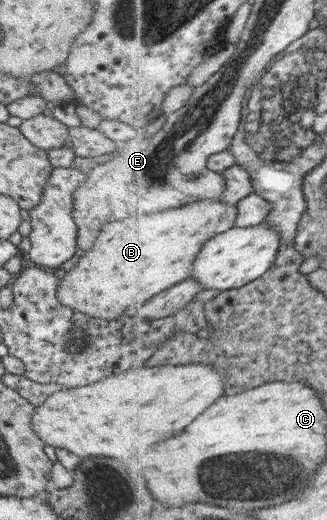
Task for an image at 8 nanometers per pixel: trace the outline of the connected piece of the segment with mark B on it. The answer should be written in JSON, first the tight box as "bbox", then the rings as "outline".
{"bbox":[58,201,238,319],"outline":[[[194,201],[180,209],[162,211],[130,221],[104,225],[94,247],[58,278],[60,305],[95,319],[118,317],[136,304],[146,304],[158,294],[191,277],[202,246],[237,223],[238,207],[224,201]]]}

